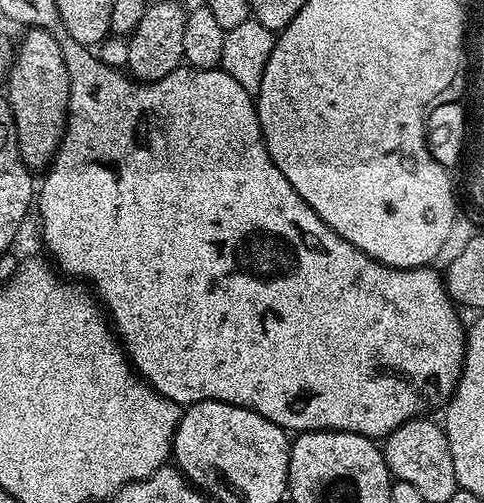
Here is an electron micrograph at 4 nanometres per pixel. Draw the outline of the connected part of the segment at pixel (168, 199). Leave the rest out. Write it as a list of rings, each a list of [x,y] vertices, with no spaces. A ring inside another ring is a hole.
[[[76,44],[62,54],[68,69],[68,81],[70,82],[70,110],[66,113],[66,140],[64,145],[59,147],[57,153],[55,153],[54,162],[41,176],[43,179],[40,179],[40,186],[36,191],[36,215],[38,211],[38,219],[42,222],[42,239],[46,242],[47,249],[50,250],[51,256],[49,255],[49,258],[52,260],[53,266],[63,276],[69,277],[71,280],[82,281],[82,278],[87,279],[85,282],[96,292],[97,298],[100,300],[101,306],[104,308],[105,314],[108,316],[109,322],[112,324],[113,330],[126,352],[126,358],[130,360],[135,372],[145,382],[149,383],[150,388],[157,395],[168,397],[179,405],[218,399],[221,403],[231,403],[237,407],[251,407],[256,413],[260,413],[268,421],[272,421],[277,427],[281,427],[290,433],[347,431],[348,433],[363,435],[375,441],[385,440],[386,436],[393,433],[400,425],[404,425],[409,419],[421,419],[434,413],[430,411],[436,410],[437,407],[438,410],[445,408],[451,395],[454,394],[459,377],[462,375],[462,362],[466,356],[467,328],[464,323],[462,327],[462,319],[458,316],[460,314],[459,308],[454,300],[450,298],[449,293],[446,292],[443,276],[439,272],[437,275],[433,271],[435,268],[430,265],[413,267],[403,271],[398,271],[395,267],[385,267],[382,263],[369,259],[360,249],[356,249],[356,245],[344,241],[344,237],[337,235],[331,227],[319,223],[318,214],[306,204],[304,197],[300,197],[300,193],[296,193],[296,189],[292,189],[292,185],[288,185],[288,177],[284,177],[284,173],[280,173],[280,169],[276,169],[276,165],[270,159],[266,143],[262,139],[262,130],[258,124],[258,108],[255,96],[246,91],[244,85],[240,85],[240,81],[236,81],[236,77],[232,77],[228,72],[221,69],[201,71],[195,67],[183,65],[172,73],[168,73],[168,77],[164,77],[160,81],[143,83],[135,81],[125,70],[122,70],[122,72],[117,71],[114,67],[109,67],[104,60],[97,59],[93,53],[95,52],[89,46]]]

